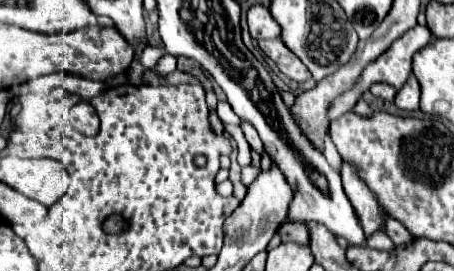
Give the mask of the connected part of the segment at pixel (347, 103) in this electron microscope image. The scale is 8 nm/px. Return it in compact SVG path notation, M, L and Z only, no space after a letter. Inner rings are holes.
M415 25L415 27L411 27L407 33L403 33L399 39L395 39L395 41L391 43L391 47L389 47L385 53L381 53L381 57L377 57L375 61L371 61L371 63L363 69L363 73L359 75L359 81L355 81L355 85L353 85L347 93L343 93L343 97L337 97L337 99L335 99L335 105L331 105L331 109L327 109L327 119L329 119L329 121L335 121L335 119L339 119L343 113L351 111L351 109L355 107L355 103L359 101L359 97L361 97L373 83L389 83L389 85L395 87L395 89L401 89L403 83L407 81L407 77L411 75L411 57L413 57L413 53L417 53L419 49L423 49L423 47L425 47L427 43L431 43L431 41L433 41L431 31L429 31L427 27L421 27L421 25Z

